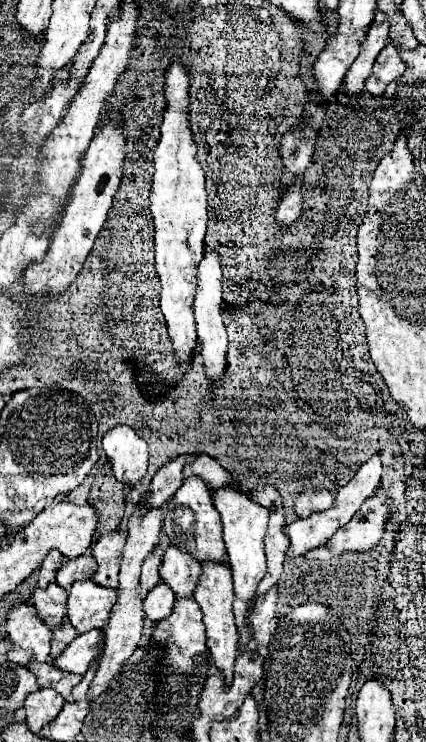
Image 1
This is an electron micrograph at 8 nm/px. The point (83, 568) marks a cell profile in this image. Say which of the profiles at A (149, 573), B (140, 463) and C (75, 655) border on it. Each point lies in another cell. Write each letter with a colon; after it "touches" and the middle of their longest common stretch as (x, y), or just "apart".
A: apart
B: apart
C: apart

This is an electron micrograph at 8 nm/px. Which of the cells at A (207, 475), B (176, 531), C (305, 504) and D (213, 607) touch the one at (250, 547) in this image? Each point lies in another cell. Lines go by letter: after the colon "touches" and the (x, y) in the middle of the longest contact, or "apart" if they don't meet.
A: touches (224, 485)
B: touches (221, 523)
C: apart
D: touches (233, 600)

